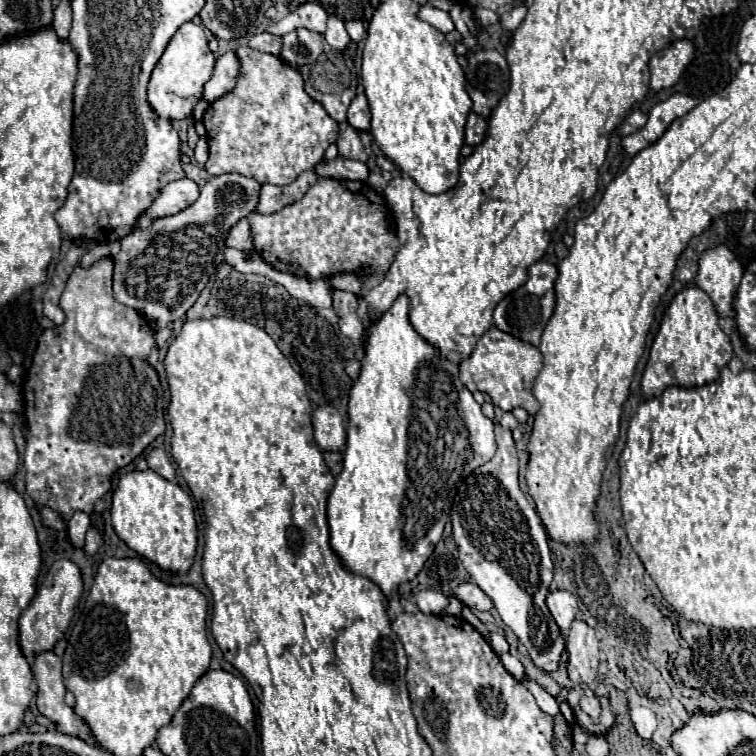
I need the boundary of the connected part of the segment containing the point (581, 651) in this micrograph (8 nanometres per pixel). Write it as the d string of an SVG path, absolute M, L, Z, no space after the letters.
M575 619L567 635L569 653L569 677L577 683L591 685L597 677L599 667L599 639L595 631L581 619Z

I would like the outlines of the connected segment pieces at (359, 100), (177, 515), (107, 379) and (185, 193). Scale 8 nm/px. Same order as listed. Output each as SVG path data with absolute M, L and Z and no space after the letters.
M359 93L347 111L347 121L355 127L355 129L369 129L371 123L371 113L369 113L369 101L365 97L365 93Z
M151 469L131 471L119 477L113 493L111 521L115 533L129 549L149 559L163 571L183 575L191 569L197 551L197 523L193 503L177 483L159 477Z
M101 257L91 267L75 265L59 303L65 321L41 333L23 390L28 430L23 457L27 495L59 511L65 523L76 511L92 513L95 501L111 489L113 475L165 433L163 389L157 371L147 363L149 351L155 347L155 331L135 309L115 301L111 277L111 257Z
M183 177L177 181L167 183L159 197L143 211L143 215L155 219L155 217L167 217L167 215L175 215L183 209L187 209L187 205L195 203L199 197L199 187L195 181Z

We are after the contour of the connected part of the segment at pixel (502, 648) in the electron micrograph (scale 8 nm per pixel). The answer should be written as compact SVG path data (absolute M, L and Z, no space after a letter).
M491 631L491 633L489 633L489 643L491 643L491 647L493 647L499 655L509 651L509 643L505 641L505 637L503 637L503 635L499 635L499 633L495 633L495 631Z

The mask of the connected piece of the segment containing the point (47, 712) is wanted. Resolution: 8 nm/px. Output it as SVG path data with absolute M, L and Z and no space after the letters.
M53 651L37 653L33 659L33 675L37 681L37 709L41 715L49 717L57 723L57 731L63 731L67 735L77 735L79 739L93 745L91 731L75 715L71 707L65 705L65 685L61 677L61 657L57 657Z

